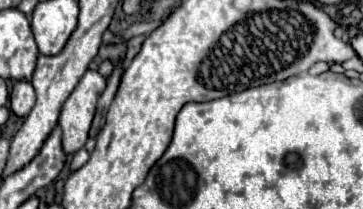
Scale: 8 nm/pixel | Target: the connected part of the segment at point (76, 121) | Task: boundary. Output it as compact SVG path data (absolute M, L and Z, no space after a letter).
M88 70L60 112L62 148L66 154L74 154L84 148L100 92L106 88L106 78L94 70Z

